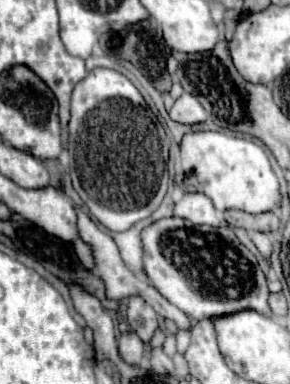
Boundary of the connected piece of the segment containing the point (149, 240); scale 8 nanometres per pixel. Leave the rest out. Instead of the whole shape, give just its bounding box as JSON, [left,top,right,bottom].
[142,218,272,320]

